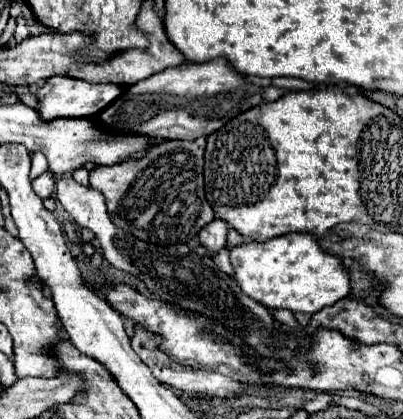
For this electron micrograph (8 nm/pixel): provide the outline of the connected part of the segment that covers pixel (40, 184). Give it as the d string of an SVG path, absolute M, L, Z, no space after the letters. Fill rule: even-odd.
M43 173L33 181L33 191L37 193L39 199L47 199L53 197L55 191L55 179L51 177L51 173Z

